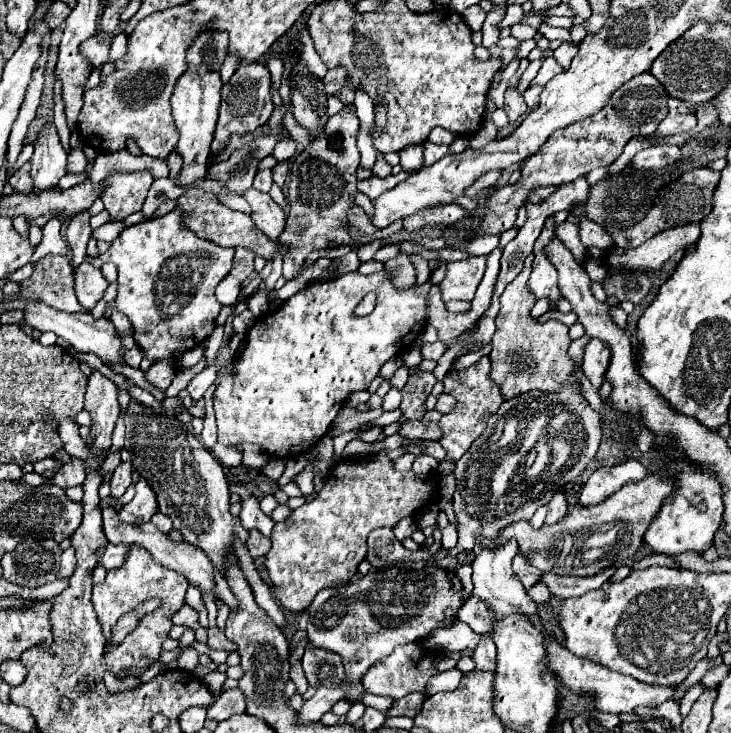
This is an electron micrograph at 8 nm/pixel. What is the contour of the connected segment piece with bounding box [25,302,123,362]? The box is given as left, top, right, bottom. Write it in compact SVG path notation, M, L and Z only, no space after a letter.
M29 302L27 308L25 308L25 320L31 328L37 328L41 332L55 332L59 338L65 338L77 352L93 352L97 354L99 358L103 360L111 360L111 362L117 362L117 360L123 360L119 356L119 350L121 350L121 338L115 334L115 326L111 324L111 320L107 318L101 318L101 320L95 320L89 312L79 312L79 314L69 314L69 312L59 312L59 310L53 310L45 304L39 304L39 302Z

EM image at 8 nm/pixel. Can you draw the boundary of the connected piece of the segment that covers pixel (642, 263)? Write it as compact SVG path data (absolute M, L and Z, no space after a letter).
M685 224L671 230L665 230L635 250L625 250L625 254L609 254L605 258L605 266L613 268L627 268L627 270L659 270L661 264L673 256L679 248L687 248L687 244L697 244L701 236L699 224Z

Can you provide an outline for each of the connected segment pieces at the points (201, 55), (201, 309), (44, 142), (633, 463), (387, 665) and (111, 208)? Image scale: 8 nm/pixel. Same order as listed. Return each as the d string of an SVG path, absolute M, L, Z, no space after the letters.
M203 32L199 40L189 48L187 62L189 70L179 78L175 96L171 98L173 108L173 120L179 130L179 140L175 146L175 152L183 158L183 168L179 172L179 178L175 180L175 186L191 186L197 180L203 180L207 174L207 160L209 160L209 146L213 140L215 124L217 124L217 112L221 102L221 78L219 68L227 56L227 34L225 32Z
M181 208L171 210L161 218L149 218L135 226L125 228L111 244L107 252L99 258L103 262L113 262L119 270L119 290L115 306L123 312L133 324L133 338L141 346L143 356L153 364L159 360L167 360L175 370L179 370L179 356L187 350L199 346L215 328L215 318L221 310L221 304L215 298L217 284L229 274L233 264L233 248L223 248L211 244L209 240L201 240L181 226Z
M55 126L43 128L39 140L35 142L35 152L31 158L33 192L39 194L43 190L53 190L65 176L65 166L67 152L59 142Z
M629 460L611 468L597 468L583 486L579 504L583 506L599 504L603 498L611 496L621 486L629 482L641 482L645 476L647 476L647 468L637 460Z
M413 642L413 644L397 646L389 656L385 656L379 662L375 662L365 672L365 676L361 678L361 682L367 688L367 692L371 692L371 694L389 696L393 700L399 700L399 698L403 698L403 696L407 696L411 692L425 692L427 680L431 676L435 676L435 674L437 674L437 670L435 670L435 658L429 656L429 654L423 654L421 652L421 644Z
M149 170L143 172L113 172L103 180L101 200L111 220L125 220L129 214L139 212L147 192L153 184Z

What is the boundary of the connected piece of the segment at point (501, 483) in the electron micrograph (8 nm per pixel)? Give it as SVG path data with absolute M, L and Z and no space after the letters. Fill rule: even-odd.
M563 388L559 394L527 392L527 396L505 400L453 470L457 478L453 510L459 534L455 552L469 548L467 542L473 540L473 532L495 536L503 524L531 520L535 510L545 506L555 490L561 490L585 470L599 442L601 414L595 412L579 392L571 392L571 388ZM537 444L553 444L553 462L545 464L543 470L533 468L539 456Z

